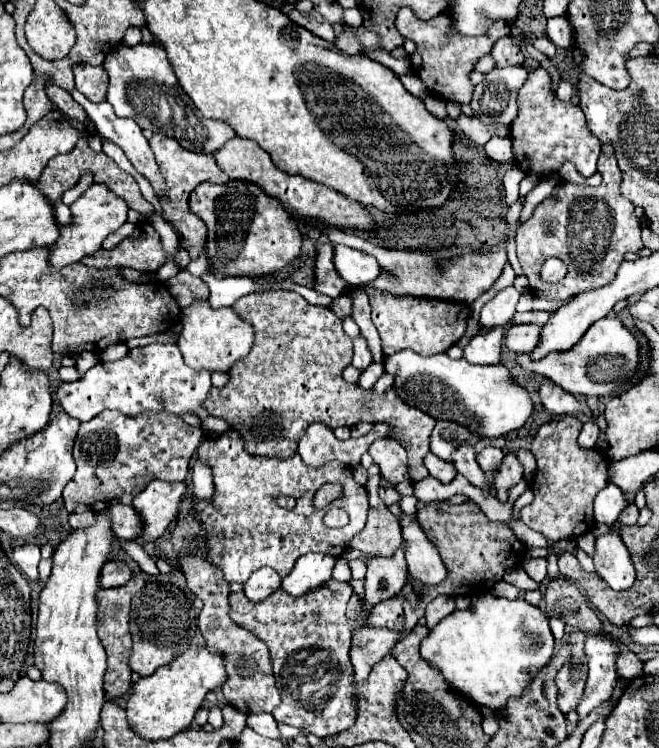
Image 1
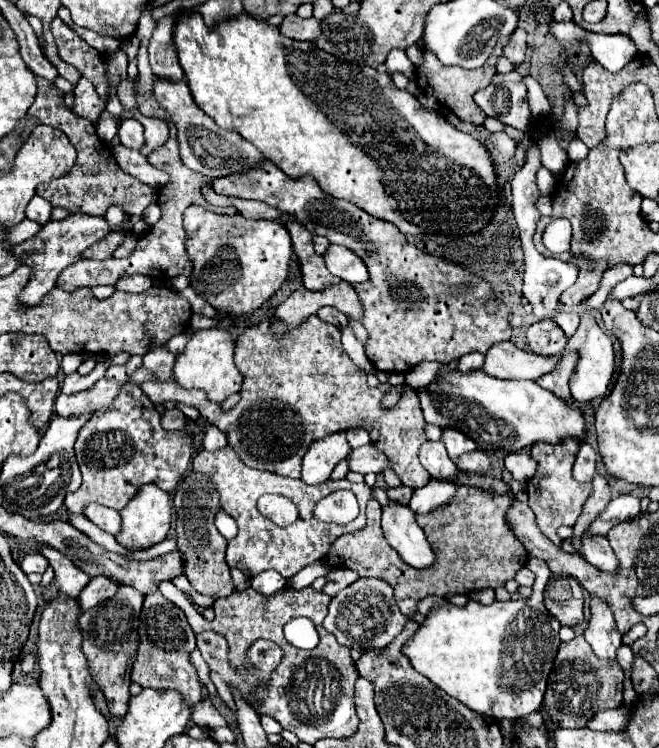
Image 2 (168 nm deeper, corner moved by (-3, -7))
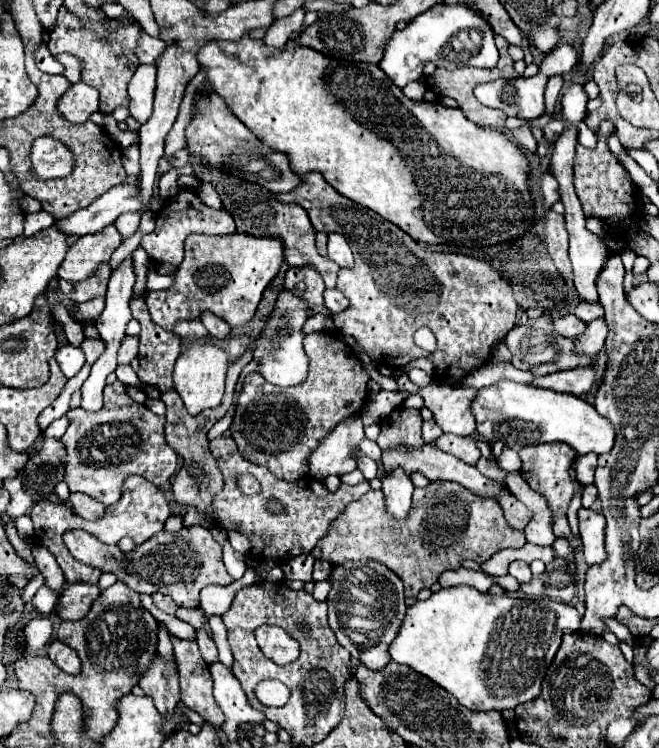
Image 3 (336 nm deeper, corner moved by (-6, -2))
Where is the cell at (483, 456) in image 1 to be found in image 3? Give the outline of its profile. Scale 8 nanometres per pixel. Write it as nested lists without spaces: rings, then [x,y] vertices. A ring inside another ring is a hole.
[[[442,435],[440,443],[436,443],[438,449],[452,453],[454,457],[458,457],[460,461],[468,463],[468,465],[476,465],[476,461],[482,457],[480,449],[476,447],[476,439],[474,437],[454,437],[454,435]]]

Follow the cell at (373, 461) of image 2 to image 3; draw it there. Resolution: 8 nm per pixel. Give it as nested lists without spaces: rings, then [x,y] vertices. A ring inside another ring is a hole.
[[[352,417],[340,423],[324,443],[310,455],[308,467],[310,475],[316,479],[324,479],[328,475],[344,475],[358,467],[358,457],[354,455],[360,449],[360,441],[364,441],[362,419]]]

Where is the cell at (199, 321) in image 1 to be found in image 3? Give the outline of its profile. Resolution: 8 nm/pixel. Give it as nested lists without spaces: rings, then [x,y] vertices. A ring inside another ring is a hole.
[[[200,339],[186,343],[186,349],[180,353],[174,365],[174,385],[190,415],[198,415],[202,409],[212,409],[222,403],[226,369],[228,369],[228,355],[220,345],[206,343]]]

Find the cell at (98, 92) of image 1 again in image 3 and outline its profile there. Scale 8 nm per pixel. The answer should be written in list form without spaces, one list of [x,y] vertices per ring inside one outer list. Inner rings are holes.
[[[74,83],[58,103],[60,115],[72,123],[84,123],[98,111],[98,91],[86,83]]]

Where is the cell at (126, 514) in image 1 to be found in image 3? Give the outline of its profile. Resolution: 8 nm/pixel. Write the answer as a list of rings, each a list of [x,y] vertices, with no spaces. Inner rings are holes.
[[[72,493],[70,495],[70,503],[76,515],[80,515],[82,519],[100,519],[106,513],[106,505],[104,503],[96,503],[96,499],[84,495],[84,493]]]

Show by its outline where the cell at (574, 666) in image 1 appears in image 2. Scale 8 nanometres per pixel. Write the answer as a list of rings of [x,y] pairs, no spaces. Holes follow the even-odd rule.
[[[577,634],[571,642],[561,642],[559,654],[555,658],[553,672],[549,674],[549,684],[543,700],[543,712],[561,728],[587,728],[587,722],[601,710],[619,708],[623,704],[623,668],[613,660],[613,664],[605,664],[605,660],[597,660],[587,640]]]

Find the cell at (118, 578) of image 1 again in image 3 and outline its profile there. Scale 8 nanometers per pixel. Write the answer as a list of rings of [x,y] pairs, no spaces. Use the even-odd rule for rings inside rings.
[[[98,583],[66,585],[62,595],[60,595],[56,611],[64,621],[78,621],[78,619],[88,615],[94,599],[100,593],[102,593],[102,589],[98,587]]]

